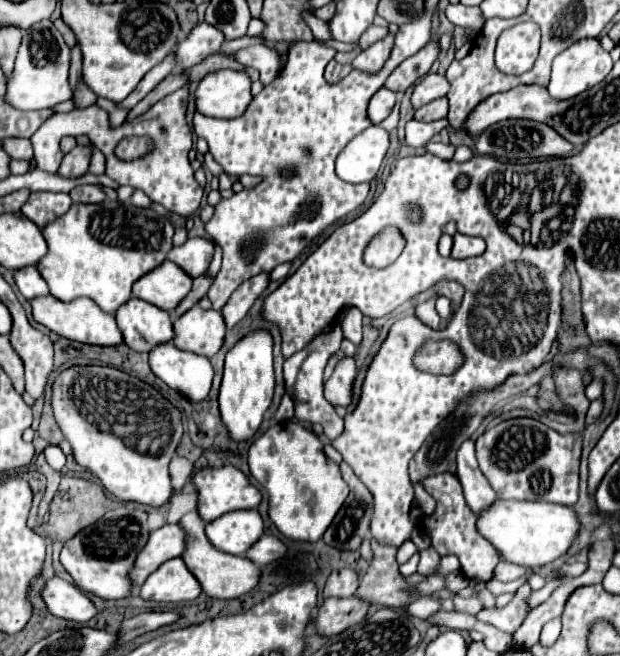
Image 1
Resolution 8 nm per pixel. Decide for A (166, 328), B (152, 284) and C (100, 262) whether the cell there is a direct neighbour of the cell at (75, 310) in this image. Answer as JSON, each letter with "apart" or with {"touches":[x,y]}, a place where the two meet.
{"A":{"touches":[119,329]},"B":"apart","C":{"touches":[81,297]}}

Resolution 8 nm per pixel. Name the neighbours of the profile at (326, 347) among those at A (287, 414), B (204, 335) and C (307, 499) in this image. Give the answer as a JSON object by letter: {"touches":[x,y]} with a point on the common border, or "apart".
{"A":{"touches":[294,403]},"B":"apart","C":{"touches":[302,423]}}

